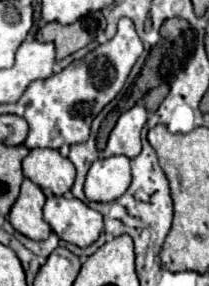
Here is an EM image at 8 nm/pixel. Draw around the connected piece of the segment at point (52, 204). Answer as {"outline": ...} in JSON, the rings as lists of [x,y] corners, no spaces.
{"outline":[[[49,194],[43,208],[43,220],[61,240],[79,248],[93,244],[103,232],[103,216],[71,194]]]}

